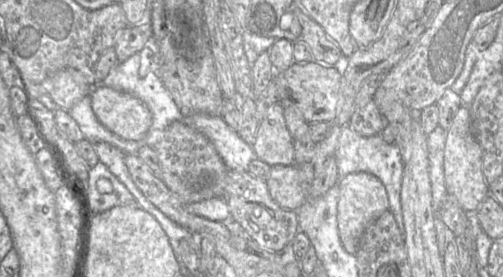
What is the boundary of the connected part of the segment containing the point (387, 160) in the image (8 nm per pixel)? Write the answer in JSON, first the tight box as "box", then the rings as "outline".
{"box":[312,122,405,239],"outline":[[[335,122],[331,123],[329,134],[324,140],[317,143],[316,146],[316,154],[312,160],[315,173],[320,173],[326,159],[332,156],[336,159],[339,180],[350,173],[362,171],[378,177],[386,188],[389,200],[389,210],[394,215],[400,233],[405,239],[405,226],[403,223],[400,200],[404,163],[399,147],[396,144],[391,145],[386,143],[381,134],[363,137],[355,133],[348,125],[339,126]]]}

